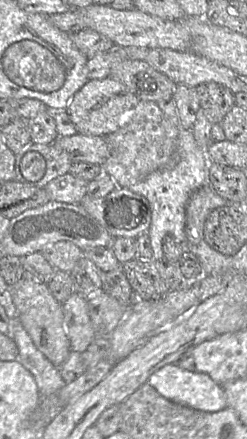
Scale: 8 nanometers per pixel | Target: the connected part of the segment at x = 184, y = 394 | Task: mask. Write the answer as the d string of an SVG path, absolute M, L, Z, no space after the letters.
M174 363L154 372L147 382L165 399L194 410L217 412L227 407L221 385L205 373L188 371Z

